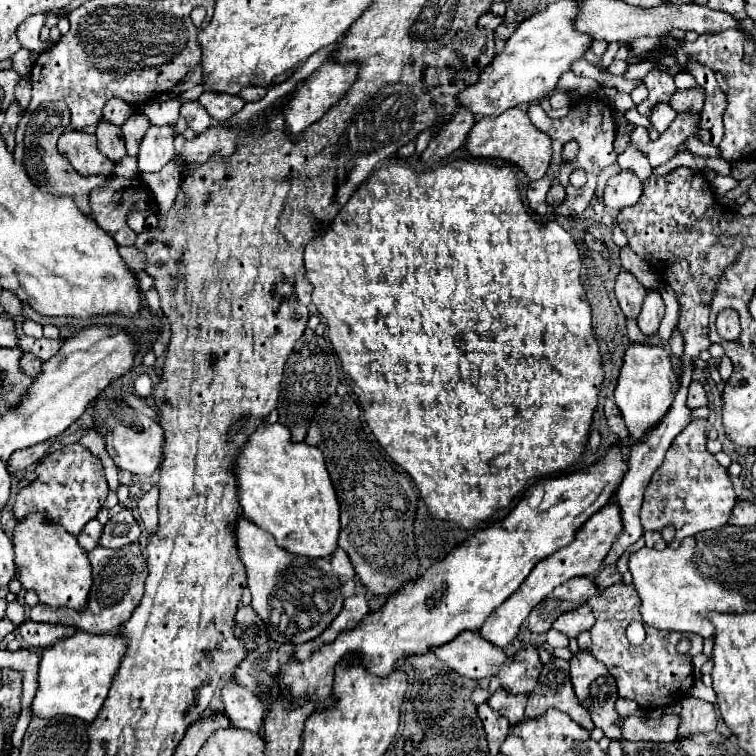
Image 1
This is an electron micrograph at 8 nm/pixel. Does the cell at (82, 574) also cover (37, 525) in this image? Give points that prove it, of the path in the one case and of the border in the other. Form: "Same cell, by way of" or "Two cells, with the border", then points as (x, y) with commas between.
Same cell, by way of (70, 577)

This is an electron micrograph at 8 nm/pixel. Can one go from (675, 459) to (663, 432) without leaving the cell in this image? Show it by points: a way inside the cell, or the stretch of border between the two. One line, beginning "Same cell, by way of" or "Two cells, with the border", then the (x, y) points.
Two cells, with the border (643, 503), (646, 486), (650, 483), (654, 472), (664, 461), (668, 448), (676, 439), (676, 436), (682, 430), (685, 430), (693, 419)

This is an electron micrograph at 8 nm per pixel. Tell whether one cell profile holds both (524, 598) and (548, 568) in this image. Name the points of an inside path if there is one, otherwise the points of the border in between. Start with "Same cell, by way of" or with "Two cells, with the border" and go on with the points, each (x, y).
Same cell, by way of (536, 592), (541, 571)

